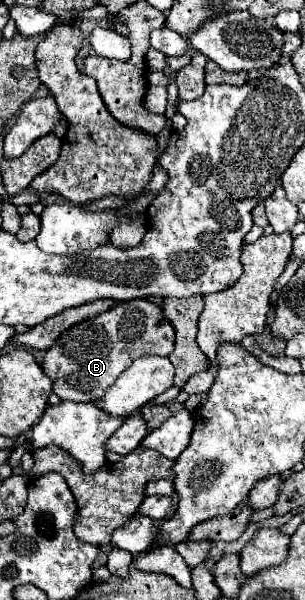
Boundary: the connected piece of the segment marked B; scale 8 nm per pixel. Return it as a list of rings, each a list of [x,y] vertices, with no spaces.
[[[148,300],[118,302],[114,308],[82,320],[62,332],[56,342],[44,352],[42,370],[54,382],[54,392],[62,400],[96,402],[104,398],[106,390],[116,378],[134,362],[136,354],[168,356],[174,348],[174,330],[164,318],[162,308]]]

